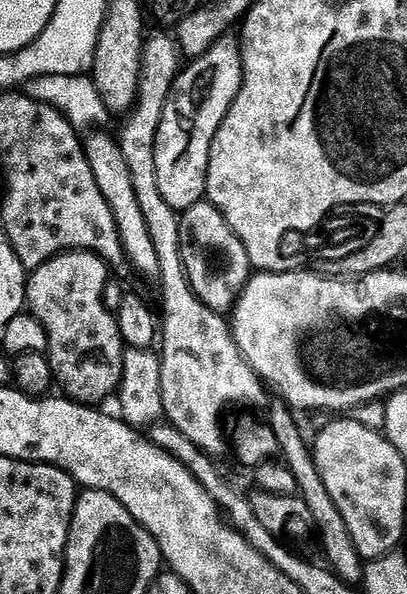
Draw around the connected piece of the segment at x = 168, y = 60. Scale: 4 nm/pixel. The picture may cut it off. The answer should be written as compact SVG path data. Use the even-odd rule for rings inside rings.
M149 36L144 42L144 52L140 54L140 86L136 96L136 104L128 110L120 125L118 140L122 159L126 159L126 167L130 169L130 179L134 181L134 195L138 195L138 208L146 218L146 231L150 231L150 240L158 250L158 265L160 267L160 299L164 303L162 313L162 340L158 345L158 356L162 367L162 407L167 424L173 425L190 443L208 454L213 459L219 459L224 453L224 425L220 420L231 405L260 405L264 401L266 386L258 374L248 366L236 341L231 336L229 324L221 314L206 307L190 287L184 264L180 258L180 218L181 214L172 209L158 191L157 175L154 171L154 151L158 127L162 123L162 111L172 94L172 85L176 75L182 68L182 54L177 42L171 36Z

